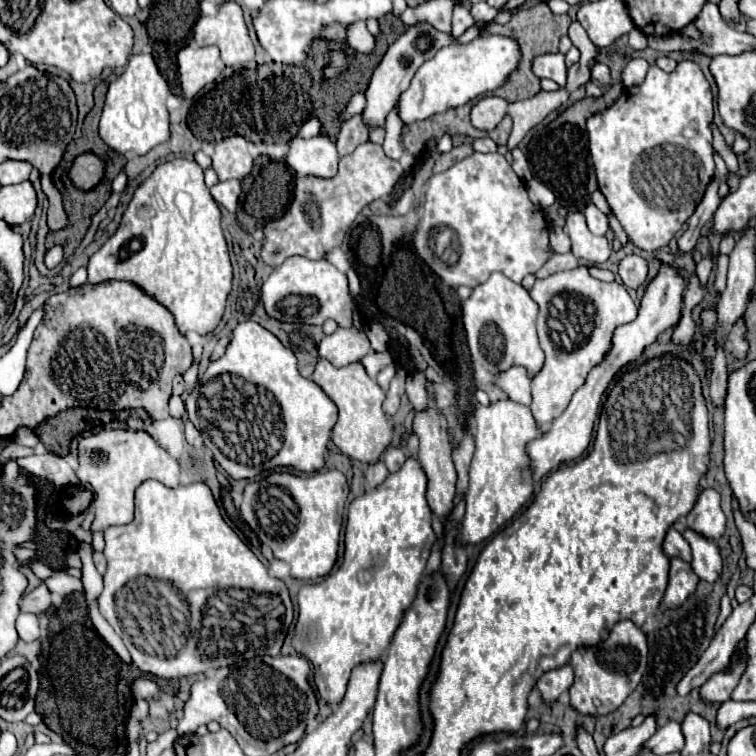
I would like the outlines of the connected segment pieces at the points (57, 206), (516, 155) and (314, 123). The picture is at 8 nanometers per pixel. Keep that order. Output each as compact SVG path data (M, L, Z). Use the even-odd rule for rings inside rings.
M49 174L41 176L41 188L43 188L43 194L49 200L49 208L47 208L49 230L59 230L59 228L65 226L65 210L63 210L63 204L61 204L61 194L55 188L55 184L51 182Z
M519 148L513 150L513 162L511 162L511 166L513 166L515 174L517 174L523 182L527 182L527 180L531 178L531 170L529 170L527 155L524 152L521 152Z
M311 117L305 122L305 124L303 124L303 126L301 126L298 135L308 139L310 137L316 136L318 132L320 132L321 128L321 122L317 118Z

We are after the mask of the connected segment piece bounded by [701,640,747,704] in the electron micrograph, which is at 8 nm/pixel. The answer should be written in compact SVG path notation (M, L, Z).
M739 640L733 654L731 654L731 660L729 664L719 670L717 674L713 674L703 686L701 686L701 696L705 702L709 704L715 704L715 702L725 702L729 700L733 688L739 684L739 678L741 674L745 672L745 664L747 664L747 654L745 654L745 646L747 642L745 640Z

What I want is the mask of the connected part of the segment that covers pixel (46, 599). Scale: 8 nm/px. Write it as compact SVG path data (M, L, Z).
M39 584L33 592L23 596L21 600L21 612L31 612L31 614L41 614L51 606L51 592L47 590L45 584Z

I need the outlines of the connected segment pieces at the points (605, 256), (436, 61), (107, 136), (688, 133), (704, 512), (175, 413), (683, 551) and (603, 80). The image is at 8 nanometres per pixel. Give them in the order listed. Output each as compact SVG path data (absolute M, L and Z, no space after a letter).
M561 208L559 212L567 220L565 230L571 238L575 258L581 260L583 264L593 264L593 266L607 262L611 256L611 246L609 246L607 238L591 234L587 228L587 222L585 222L585 216L581 212L569 214L567 208Z
M479 34L475 40L467 44L453 44L441 48L435 58L423 64L413 80L411 86L399 98L399 118L405 124L431 118L433 114L447 112L449 108L457 108L467 104L469 100L483 96L501 88L511 72L519 68L521 50L515 38L511 36L497 36L497 34Z
M151 54L131 56L125 72L109 84L109 92L99 122L101 140L119 154L135 152L137 156L145 156L161 142L167 142L171 136L169 114L165 106L167 96L169 96L169 86L165 78L159 74L153 56Z
M691 60L679 62L671 74L651 64L643 84L625 88L611 108L587 120L599 188L637 248L653 252L667 246L703 198L701 180L705 194L715 178L711 120L713 94L701 68Z
M705 488L699 494L695 508L687 514L687 528L713 542L725 534L725 514L719 504L719 494L713 488Z
M171 396L169 400L169 413L175 418L181 418L185 414L185 405L180 396Z
M669 528L667 536L665 536L665 542L663 542L663 552L669 556L669 558L681 558L685 562L691 562L691 548L689 548L689 542L683 538L683 534L679 534L675 528Z
M597 62L597 64L591 68L591 78L595 78L595 80L597 80L601 86L605 86L605 88L611 86L611 74L609 74L607 64Z

